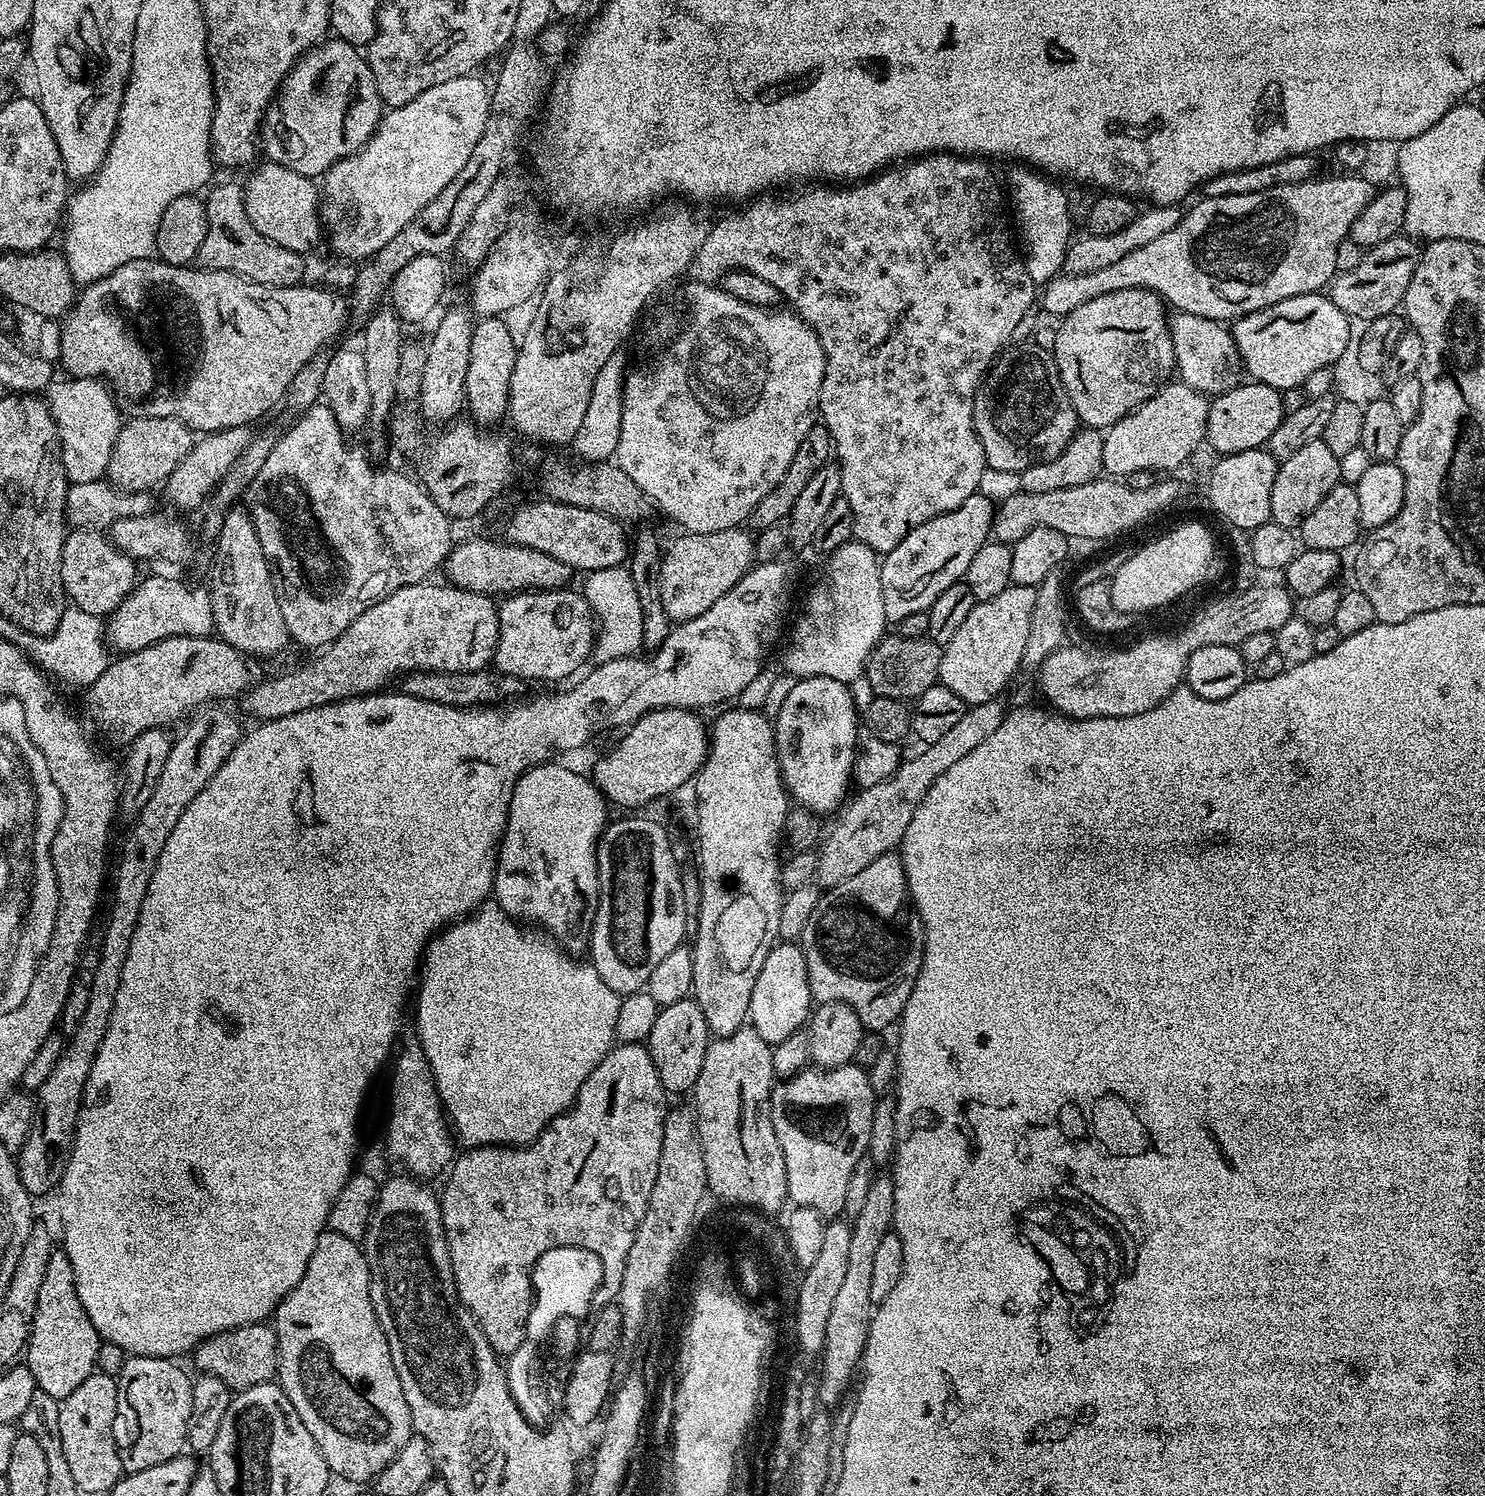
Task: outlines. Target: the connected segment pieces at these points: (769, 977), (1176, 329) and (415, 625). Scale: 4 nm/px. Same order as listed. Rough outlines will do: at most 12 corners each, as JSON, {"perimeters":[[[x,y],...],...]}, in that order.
{"perimeters":[[[799,943],[770,950],[748,1020],[769,1045],[814,1007]],[[1173,311],[1175,371],[1209,398],[1236,387],[1227,323]],[[407,584],[317,660],[239,697],[253,721],[371,696],[405,672],[482,672],[491,595]]]}

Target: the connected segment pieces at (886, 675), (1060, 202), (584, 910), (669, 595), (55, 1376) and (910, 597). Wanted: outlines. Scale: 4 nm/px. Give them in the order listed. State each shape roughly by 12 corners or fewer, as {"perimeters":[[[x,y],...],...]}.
{"perimeters":[[[885,634],[863,679],[912,702],[939,681],[943,647]],[[1031,166],[1006,180],[1026,270],[1061,275],[1068,193]],[[545,762],[518,778],[495,904],[590,944],[610,805]],[[743,527],[680,534],[660,562],[669,621],[706,614],[756,560]],[[53,1250],[28,1329],[26,1363],[61,1401],[102,1341],[70,1258]],[[983,494],[922,522],[882,560],[885,618],[927,612],[989,543]]]}

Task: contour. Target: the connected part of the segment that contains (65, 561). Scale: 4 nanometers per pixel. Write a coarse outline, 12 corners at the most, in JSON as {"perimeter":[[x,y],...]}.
{"perimeter":[[69,531],[62,586],[107,617],[138,583],[137,561],[103,531]]}

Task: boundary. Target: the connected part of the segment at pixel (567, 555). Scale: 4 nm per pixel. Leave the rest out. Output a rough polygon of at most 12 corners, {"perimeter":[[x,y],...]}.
{"perimeter":[[556,500],[528,504],[503,539],[577,573],[629,559],[625,525]]}

